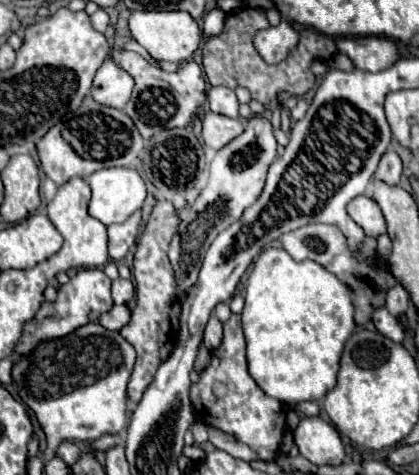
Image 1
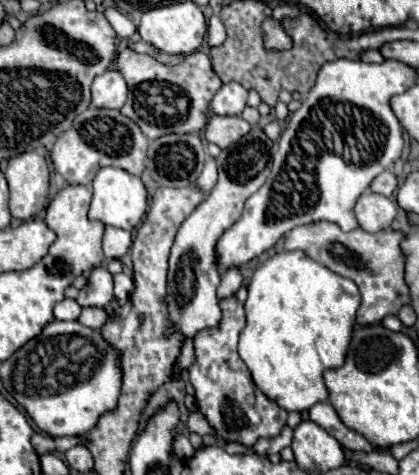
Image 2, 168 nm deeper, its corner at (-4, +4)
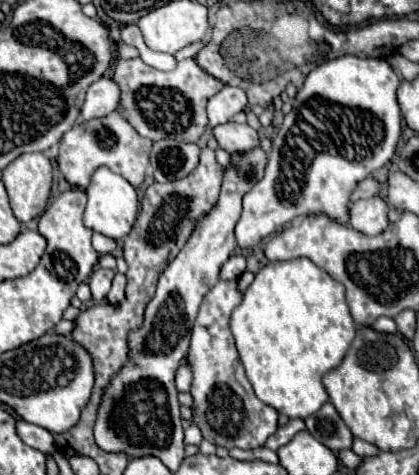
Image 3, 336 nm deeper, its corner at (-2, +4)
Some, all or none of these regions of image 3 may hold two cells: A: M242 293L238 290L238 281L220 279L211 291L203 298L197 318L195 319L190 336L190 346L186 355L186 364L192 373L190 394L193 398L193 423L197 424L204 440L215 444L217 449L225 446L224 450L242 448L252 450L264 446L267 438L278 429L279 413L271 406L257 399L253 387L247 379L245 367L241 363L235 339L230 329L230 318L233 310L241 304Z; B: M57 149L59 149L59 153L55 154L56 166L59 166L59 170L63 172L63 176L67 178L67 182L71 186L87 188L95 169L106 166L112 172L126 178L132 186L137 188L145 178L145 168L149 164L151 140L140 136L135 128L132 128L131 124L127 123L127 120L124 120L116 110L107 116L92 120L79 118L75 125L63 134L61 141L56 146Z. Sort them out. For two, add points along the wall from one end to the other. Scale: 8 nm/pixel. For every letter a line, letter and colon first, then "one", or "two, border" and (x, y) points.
A: one
B: one

